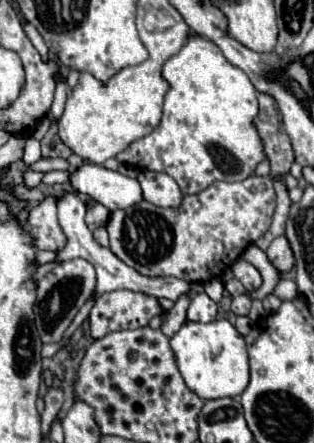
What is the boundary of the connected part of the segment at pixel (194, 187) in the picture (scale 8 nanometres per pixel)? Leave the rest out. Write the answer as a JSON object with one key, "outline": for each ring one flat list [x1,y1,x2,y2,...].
{"outline":[[195,33,187,39,181,51,163,65,163,77,169,81,171,89,165,95,163,119,159,127,155,127,147,137,131,143,117,155,117,159,141,171,171,175,185,195,201,193,215,181,243,181,251,177,255,167,265,159,265,153,253,123,259,113,259,105,257,89,249,77,239,67,231,65,213,41,207,41,207,37,199,37]]}

